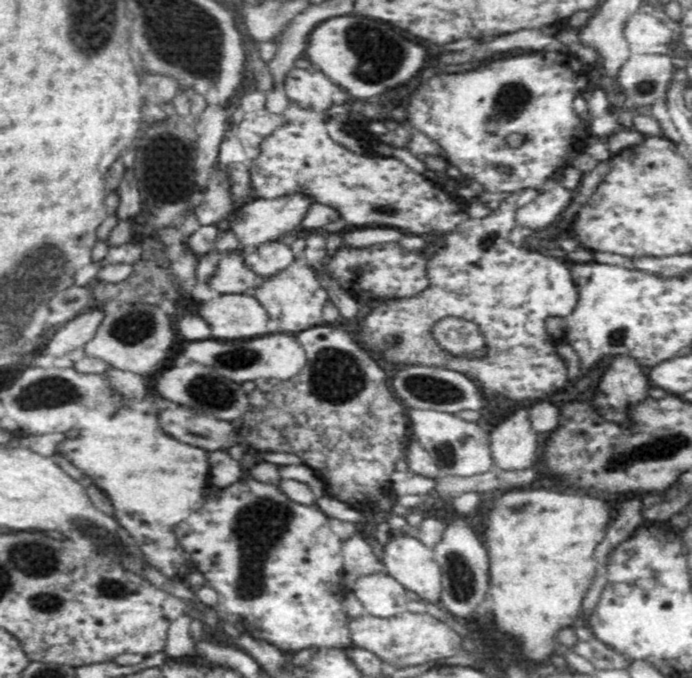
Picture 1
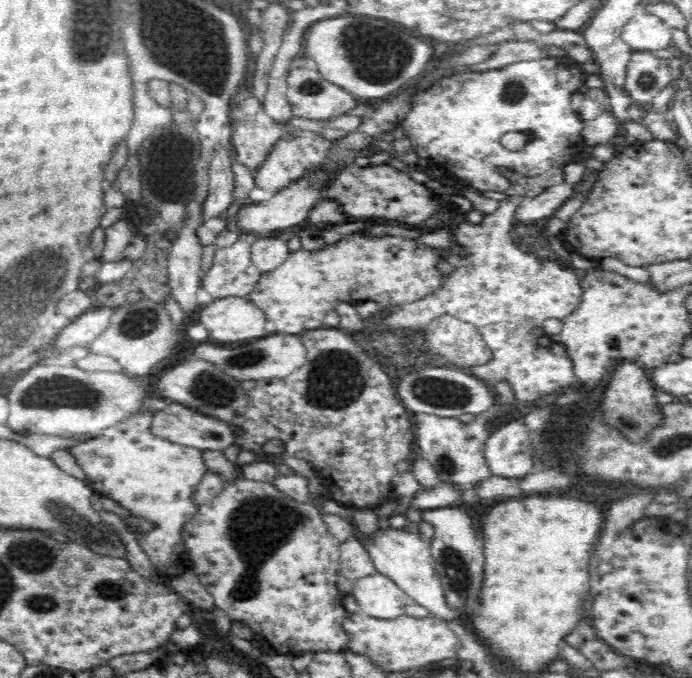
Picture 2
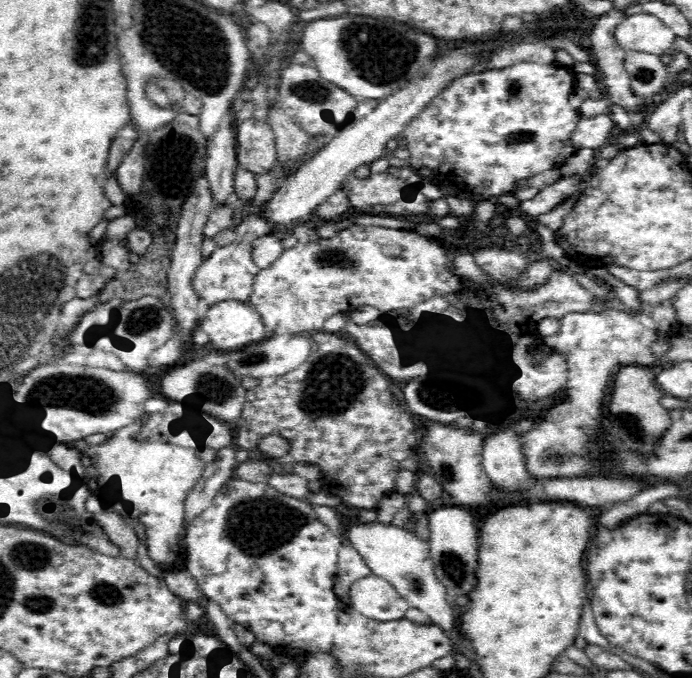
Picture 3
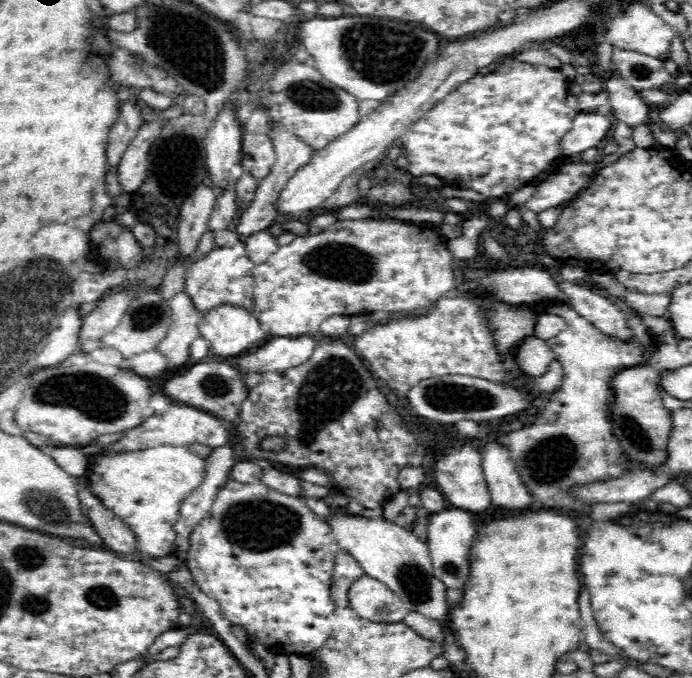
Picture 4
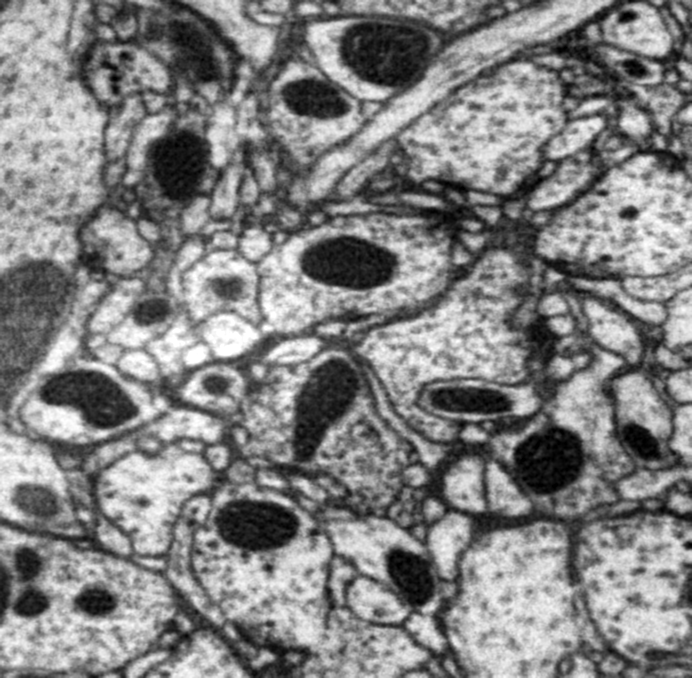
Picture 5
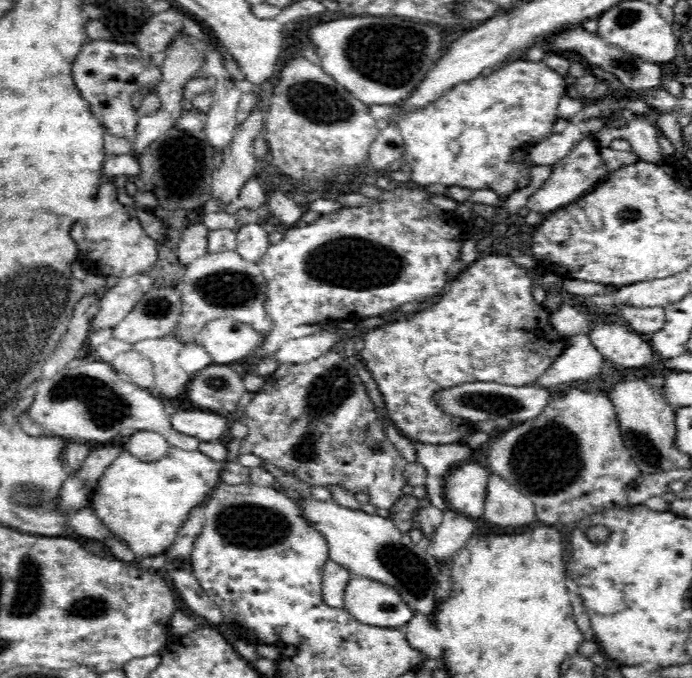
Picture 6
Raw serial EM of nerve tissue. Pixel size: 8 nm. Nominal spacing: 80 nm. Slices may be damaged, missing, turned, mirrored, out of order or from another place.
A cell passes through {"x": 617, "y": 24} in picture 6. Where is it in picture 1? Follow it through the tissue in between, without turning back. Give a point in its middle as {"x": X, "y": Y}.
{"x": 640, "y": 30}

